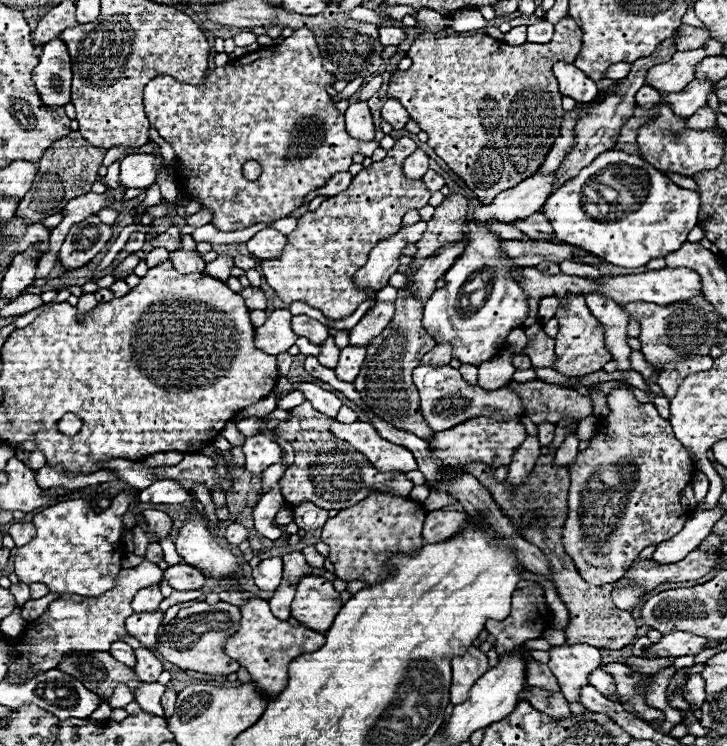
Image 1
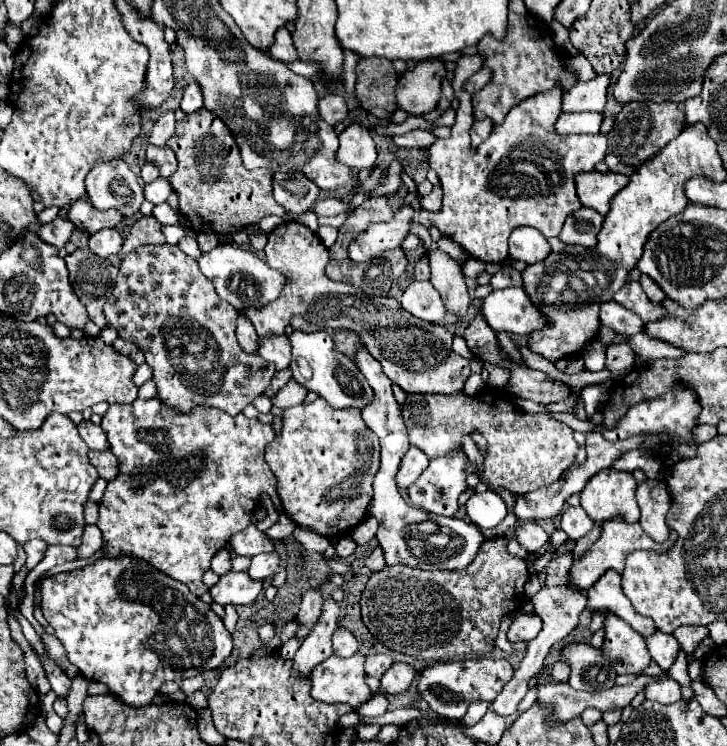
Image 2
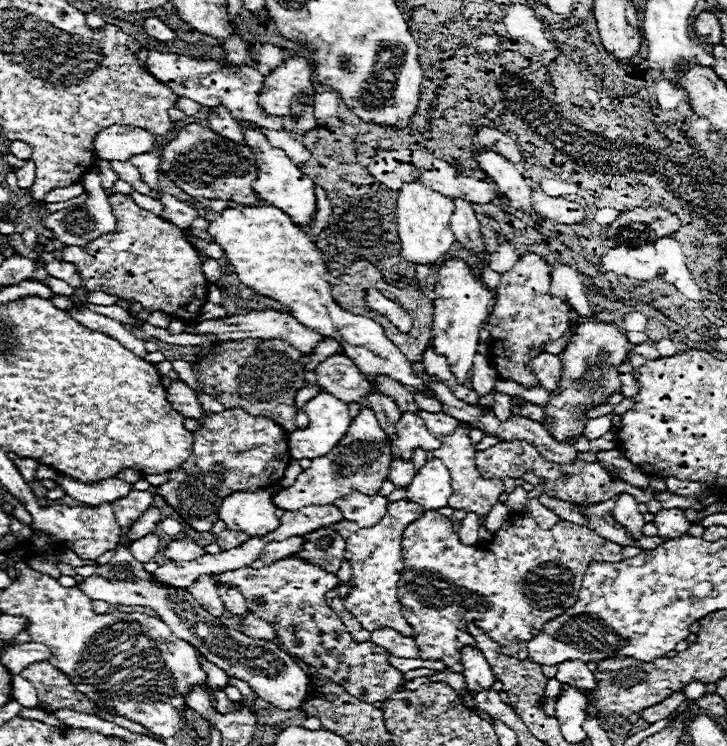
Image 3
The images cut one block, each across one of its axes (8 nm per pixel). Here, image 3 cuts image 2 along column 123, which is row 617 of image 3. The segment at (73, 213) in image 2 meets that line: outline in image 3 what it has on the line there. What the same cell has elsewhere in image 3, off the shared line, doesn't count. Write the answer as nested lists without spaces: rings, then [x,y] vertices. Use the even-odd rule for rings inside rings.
[[[200,576],[192,586],[188,586],[188,592],[192,592],[192,596],[198,600],[198,604],[210,614],[210,616],[216,616],[220,618],[226,610],[224,610],[224,604],[218,596],[218,590],[216,586],[212,584],[212,578],[210,576]]]

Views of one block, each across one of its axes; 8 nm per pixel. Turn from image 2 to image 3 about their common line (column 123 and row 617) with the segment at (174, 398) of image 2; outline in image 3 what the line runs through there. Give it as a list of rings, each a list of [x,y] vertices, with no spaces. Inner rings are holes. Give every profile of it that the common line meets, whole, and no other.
[[[288,556],[258,570],[250,566],[238,568],[212,576],[212,580],[216,586],[240,588],[240,594],[246,598],[252,614],[274,626],[278,642],[290,656],[296,656],[318,674],[344,686],[348,694],[374,704],[378,700],[388,700],[398,690],[404,690],[404,686],[400,686],[402,672],[388,664],[388,652],[372,642],[356,644],[346,632],[342,620],[326,604],[324,594],[338,582],[334,574]]]

